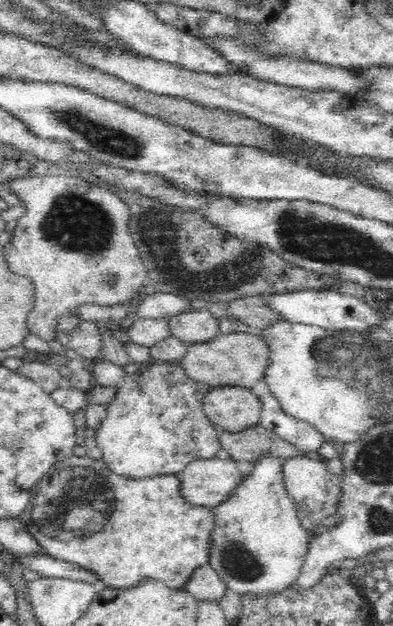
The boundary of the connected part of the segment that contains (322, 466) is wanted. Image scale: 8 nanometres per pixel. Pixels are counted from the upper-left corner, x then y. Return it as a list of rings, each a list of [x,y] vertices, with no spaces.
[[[317,455],[296,456],[287,459],[282,465],[283,484],[286,492],[294,500],[297,514],[304,529],[314,530],[321,526],[322,519],[336,514],[341,500],[342,475],[328,471],[326,460]]]

